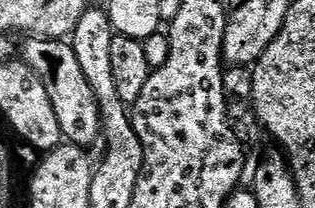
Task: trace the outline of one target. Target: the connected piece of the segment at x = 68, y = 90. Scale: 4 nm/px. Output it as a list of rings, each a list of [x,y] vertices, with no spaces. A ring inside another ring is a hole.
[[[35,37],[23,40],[19,58],[27,67],[35,72],[43,83],[46,95],[54,106],[61,136],[69,143],[85,149],[99,140],[102,133],[100,126],[100,106],[94,97],[86,77],[79,68],[78,57],[75,56],[69,42],[63,40],[38,39]]]

